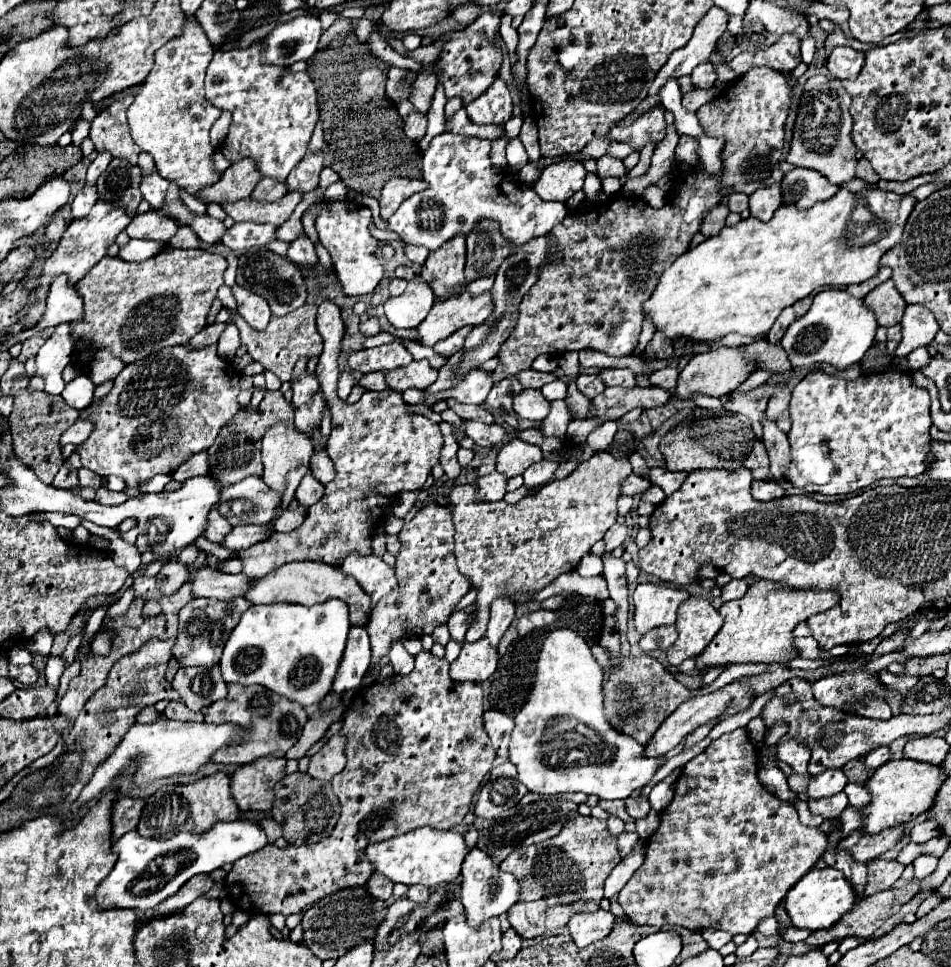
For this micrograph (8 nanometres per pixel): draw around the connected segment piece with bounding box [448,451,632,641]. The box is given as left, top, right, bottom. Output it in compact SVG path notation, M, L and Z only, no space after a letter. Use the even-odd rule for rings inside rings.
M608 451L594 453L588 461L582 461L576 471L566 479L556 479L544 485L536 495L520 499L516 505L506 501L478 501L478 491L474 485L454 485L448 493L452 507L452 521L456 527L456 563L462 575L468 577L472 589L476 589L476 611L472 613L472 623L466 631L466 641L478 641L486 633L490 619L490 605L496 597L508 597L514 605L528 605L530 597L544 589L558 575L574 571L580 559L590 551L590 547L604 537L604 533L616 523L616 499L620 495L622 481L632 473L626 457L614 459Z

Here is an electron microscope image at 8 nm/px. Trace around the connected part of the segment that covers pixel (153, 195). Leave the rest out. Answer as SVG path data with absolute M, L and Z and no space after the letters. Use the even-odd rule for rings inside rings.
M156 169L142 179L142 185L140 185L140 191L142 191L142 197L150 203L152 209L160 209L166 201L166 191L168 191L168 181L164 177L160 177L156 173Z

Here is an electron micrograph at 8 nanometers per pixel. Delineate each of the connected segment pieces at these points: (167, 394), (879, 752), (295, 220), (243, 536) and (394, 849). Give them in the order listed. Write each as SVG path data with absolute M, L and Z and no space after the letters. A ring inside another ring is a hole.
M186 345L166 347L160 353L152 353L152 357L126 365L114 379L112 391L106 397L94 401L86 409L80 409L80 419L94 425L90 437L76 447L82 467L98 473L100 477L120 475L120 479L126 483L126 497L142 497L142 483L150 481L158 473L172 475L184 461L200 451L206 451L214 443L220 427L224 427L240 409L236 401L240 393L238 381L240 373L218 357L216 345L198 351L188 349Z
M878 747L878 749L874 749L866 759L864 759L864 765L866 765L866 769L870 769L870 771L874 771L876 767L880 767L882 763L886 763L888 761L888 747Z
M296 209L294 213L292 213L292 217L282 225L282 227L278 227L278 239L280 241L292 241L292 239L296 239L298 237L298 233L302 231L302 227L300 227L300 217L302 217L302 209Z
M238 525L238 527L232 527L232 531L224 537L224 541L220 545L230 549L230 551L240 551L240 549L248 549L248 547L260 543L262 539L266 539L262 527L258 527L258 525Z
M422 827L408 831L404 835L396 835L392 839L370 843L366 847L366 857L374 865L374 873L388 877L392 883L416 885L422 883L426 887L434 887L444 881L454 881L460 873L460 865L466 857L468 849L464 845L464 837L456 831L436 831L432 827Z

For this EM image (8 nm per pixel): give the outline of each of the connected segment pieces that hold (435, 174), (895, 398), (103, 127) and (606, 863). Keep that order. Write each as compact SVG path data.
M442 133L428 143L422 159L422 179L426 179L428 189L406 199L388 221L390 231L396 231L404 243L436 251L458 233L468 235L482 219L488 219L498 221L504 239L520 249L526 241L550 233L568 215L564 203L542 201L534 187L514 179L512 173L506 173L504 185L504 175L492 167L490 141L486 139Z
M889 367L867 375L860 375L858 379L838 379L838 377L828 377L820 371L806 375L794 389L792 389L792 399L790 399L790 419L792 419L792 429L788 433L788 441L792 447L792 463L790 469L786 473L788 481L794 487L804 489L806 493L822 493L822 495L846 495L846 493L854 493L860 491L868 485L872 485L874 481L882 479L882 477L914 477L926 471L926 453L928 453L928 443L930 443L930 427L932 427L932 419L930 419L930 395L926 389L914 387L910 381L910 375L904 371L894 371Z
M132 95L124 97L122 101L112 103L102 113L96 115L90 129L90 139L96 145L96 153L110 153L112 157L126 159L132 165L138 161L140 149L132 141L128 123L126 123L126 109L134 101Z
M572 813L556 837L552 837L550 841L544 841L540 845L514 849L514 853L510 853L500 863L498 869L512 873L520 883L520 899L506 913L510 925L522 937L540 937L548 931L562 929L570 921L570 917L574 917L576 913L596 911L600 907L600 899L604 897L604 889L602 889L604 881L618 863L620 863L620 855L618 855L616 839L608 835L606 823L602 819Z

